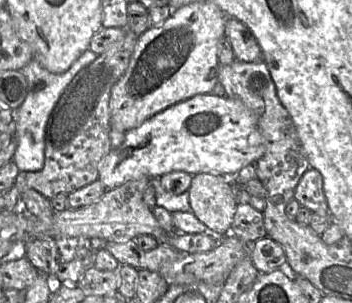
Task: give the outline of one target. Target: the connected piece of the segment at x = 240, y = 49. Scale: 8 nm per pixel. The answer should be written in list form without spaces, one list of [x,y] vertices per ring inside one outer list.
[[[227,18],[225,34],[228,37],[236,60],[257,62],[262,60],[262,50],[251,30],[235,18]]]

